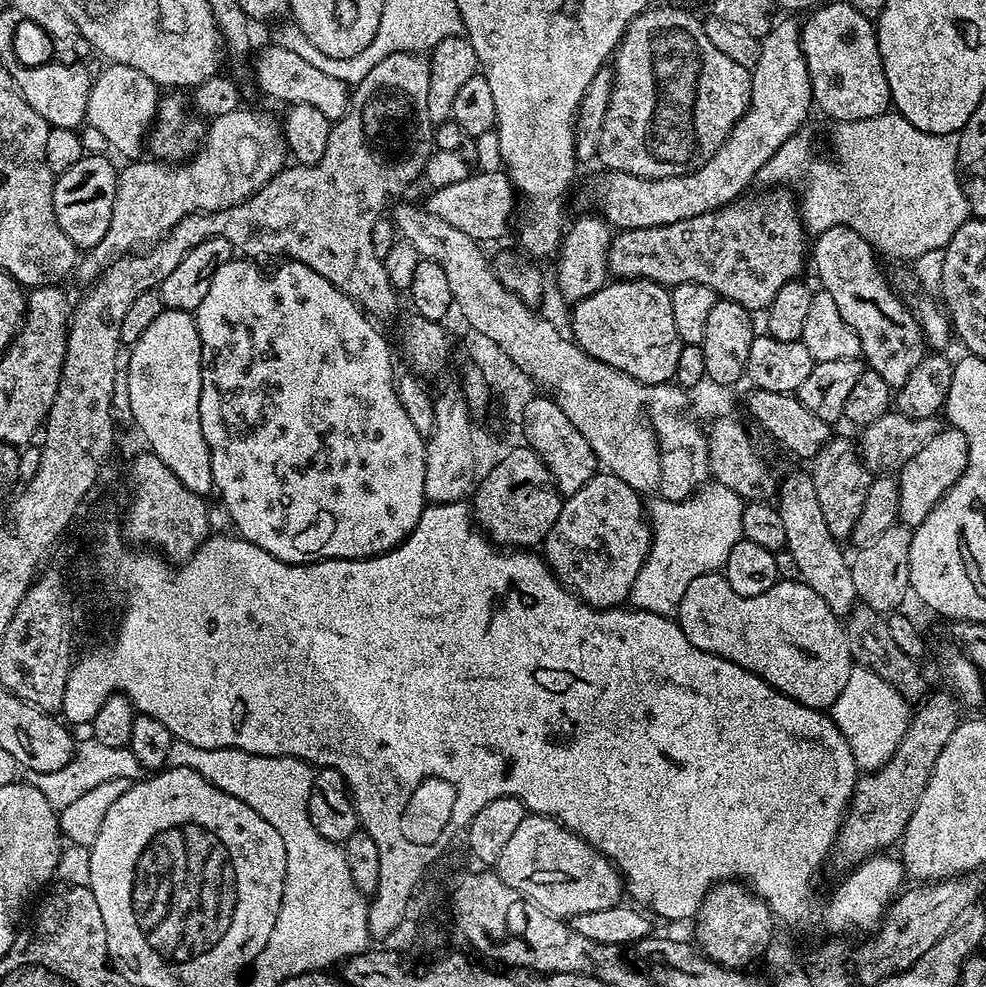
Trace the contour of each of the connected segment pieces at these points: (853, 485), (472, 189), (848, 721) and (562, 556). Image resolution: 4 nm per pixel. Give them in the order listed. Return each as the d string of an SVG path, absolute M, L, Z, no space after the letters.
M836 434L810 461L810 475L814 482L814 494L818 494L818 506L822 506L822 518L826 518L826 527L836 540L847 541L862 514L862 502L866 502L873 473L861 460L857 445Z
M473 171L462 182L454 182L454 186L442 186L431 193L433 196L426 203L426 211L442 218L442 222L450 222L450 226L462 230L462 234L470 234L477 242L496 240L508 228L512 220L512 211L518 208L518 193L512 187L512 181L503 171Z
M856 666L850 674L850 682L846 682L846 690L833 702L830 715L846 738L857 769L870 773L881 768L894 750L898 750L898 742L902 742L902 734L908 729L910 704L890 682L882 682L869 668Z
M600 470L597 471L595 476L590 478L590 482L586 482L586 486L582 486L582 490L578 490L573 496L567 497L561 503L558 522L554 522L554 526L550 526L548 536L542 545L542 555L548 564L548 568L559 578L560 583L568 591L573 592L575 596L580 597L584 603L590 605L592 608L619 608L632 595L634 578L638 576L638 570L644 565L644 560L648 557L648 548L652 545L652 529L646 519L646 506L640 500L642 500L641 493L635 492L630 486L626 486L626 482L622 482L622 478L618 478L610 471Z

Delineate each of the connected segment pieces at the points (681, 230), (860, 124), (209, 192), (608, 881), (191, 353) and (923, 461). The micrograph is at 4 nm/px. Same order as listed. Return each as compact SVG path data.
M764 190L761 196L751 196L728 204L725 208L717 208L714 212L686 218L682 222L617 231L608 251L609 273L616 280L653 280L665 286L694 282L710 286L717 297L738 302L746 309L768 309L770 302L774 302L774 294L778 294L786 282L797 279L804 264L806 268L810 256L810 240L804 237L805 221L801 209L797 201L796 204L792 201L788 190Z
M889 110L884 112L880 116L875 116L874 118L862 118L861 120L845 120L843 122L837 123L835 125L836 129L832 132L832 148L836 151L836 164L832 164L828 166L824 162L820 162L816 165L812 165L812 152L808 149L808 144L806 141L803 140L803 135L797 134L791 136L786 142L782 142L782 146L778 146L778 150L774 154L774 158L770 158L770 162L766 162L766 166L762 166L762 170L760 171L760 175L758 177L759 183L764 183L764 186L788 186L788 183L791 180L805 180L804 184L804 204L802 200L802 212L805 217L812 216L815 214L816 211L820 208L820 200L837 200L840 203L840 208L836 208L832 212L832 220L831 223L836 226L844 225L848 226L854 222L854 227L856 229L856 233L862 238L866 238L866 242L871 244L873 248L876 249L877 253L880 253L883 257L886 256L893 256L896 260L905 260L905 262L911 262L913 260L917 260L918 258L922 258L922 254L926 254L929 250L938 250L939 248L945 248L947 244L950 242L950 238L954 238L954 234L958 230L958 226L962 226L964 223L970 219L970 213L968 211L968 200L964 196L964 185L960 183L960 174L957 169L956 163L958 162L958 142L960 141L959 135L956 134L930 134L926 130L918 130L918 126L914 126L910 122L906 122L906 118L902 118L900 113L895 110Z
M260 112L232 113L215 116L210 120L204 133L200 151L183 162L161 162L155 158L133 159L119 169L116 178L114 214L110 214L110 230L98 246L87 249L78 260L78 276L87 282L96 281L113 260L147 249L158 240L164 239L182 218L195 212L217 212L235 204L242 204L259 188L280 173L286 164L286 145L281 125Z
M525 815L518 830L514 830L514 835L506 841L506 846L502 846L502 854L498 854L494 871L503 884L510 886L513 894L537 904L551 916L571 918L578 914L590 914L590 910L606 910L622 900L622 877L616 871L615 864L595 848L591 848L581 836L548 816Z
M165 308L162 314L158 314L158 318L154 318L154 322L142 333L142 338L138 338L132 343L126 352L126 368L128 364L128 408L132 411L132 416L136 419L136 424L140 427L140 432L144 435L147 447L158 458L162 458L164 465L169 468L171 473L178 478L178 482L182 482L182 486L186 486L186 490L190 490L194 494L202 497L209 495L213 491L212 483L212 467L210 466L210 446L206 446L206 438L202 434L202 418L200 417L200 395L202 394L202 346L200 345L200 335L198 334L198 326L196 325L196 317L191 312L183 312L182 310L174 310L173 308Z
M951 426L941 427L939 434L930 438L910 462L900 467L898 473L898 520L905 528L917 528L922 522L926 522L926 514L934 510L934 506L962 478L968 461L968 443L966 434Z

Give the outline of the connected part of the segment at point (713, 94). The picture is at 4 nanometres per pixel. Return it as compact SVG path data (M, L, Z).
M645 7L644 11L639 12L628 24L620 44L616 47L610 67L612 69L612 93L606 110L606 118L602 122L602 134L598 138L596 155L599 163L604 163L612 172L625 172L651 180L665 180L671 176L684 176L687 172L701 168L718 151L722 142L726 142L730 130L734 130L734 126L742 118L742 114L748 109L750 102L751 71L738 66L738 62L734 62L734 58L726 58L726 54L722 54L722 50L718 50L714 46L714 42L710 42L710 38L706 38L704 20L696 17L692 12L687 12L684 8Z

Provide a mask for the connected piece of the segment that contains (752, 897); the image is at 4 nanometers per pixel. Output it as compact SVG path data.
M721 882L709 888L694 917L696 937L694 943L701 953L727 968L741 970L763 957L774 937L774 917L768 905L740 882Z

